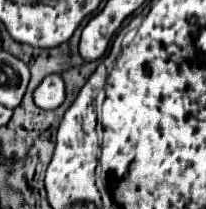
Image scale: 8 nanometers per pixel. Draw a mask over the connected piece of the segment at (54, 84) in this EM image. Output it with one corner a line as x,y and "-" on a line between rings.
49,75
35,91
35,103
41,109
57,109
65,101
65,85
59,75

